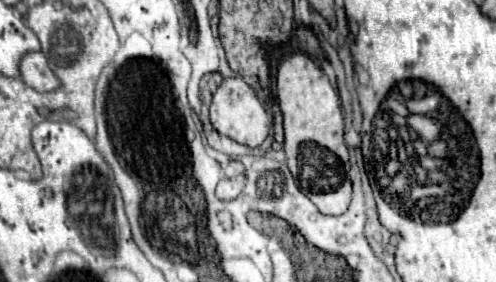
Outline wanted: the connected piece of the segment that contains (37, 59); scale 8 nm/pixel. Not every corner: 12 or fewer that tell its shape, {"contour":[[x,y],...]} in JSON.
{"contour":[[42,52],[22,60],[22,80],[38,92],[60,88]]}

